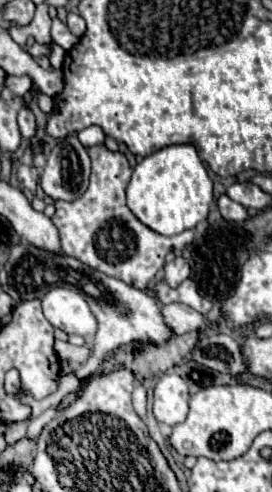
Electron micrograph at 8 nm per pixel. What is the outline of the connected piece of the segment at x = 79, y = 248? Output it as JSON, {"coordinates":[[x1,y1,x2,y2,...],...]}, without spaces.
{"coordinates":[[104,145,90,147,88,155,92,159,88,191,74,203,56,201,52,223,58,227,62,251,78,257,88,267,122,279,136,289,146,289,156,273,164,267,164,257,174,249,176,241,180,241,180,247,184,247,196,239,196,231,190,229,174,237,164,237,142,225,126,205,126,187,132,175,126,157,122,153,108,151]]}

